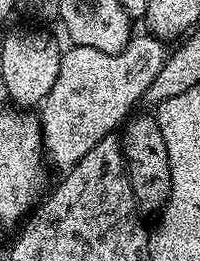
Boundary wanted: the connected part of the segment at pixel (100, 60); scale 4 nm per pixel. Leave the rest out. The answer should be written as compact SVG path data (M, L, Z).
M135 34L120 53L100 53L100 49L71 46L63 50L56 85L40 104L42 146L50 159L65 173L75 167L104 137L115 134L139 106L142 94L152 85L168 54L163 40L149 34Z

